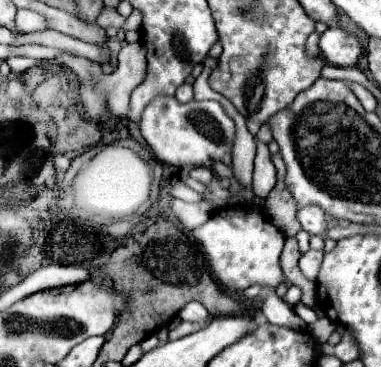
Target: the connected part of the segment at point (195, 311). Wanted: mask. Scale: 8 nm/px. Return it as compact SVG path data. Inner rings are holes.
M192 301L192 303L188 303L188 305L178 313L178 317L180 317L182 321L200 321L200 323L206 323L206 321L208 321L208 311L206 311L200 303Z

